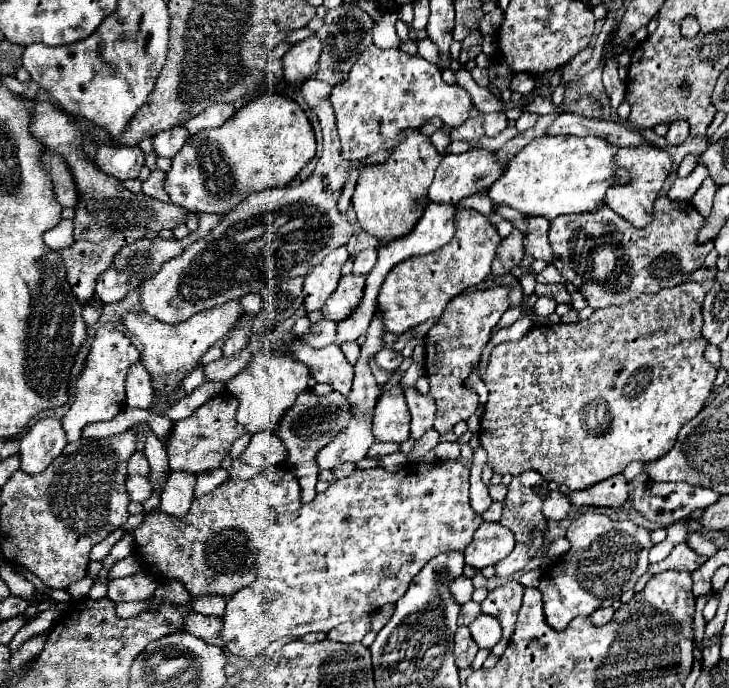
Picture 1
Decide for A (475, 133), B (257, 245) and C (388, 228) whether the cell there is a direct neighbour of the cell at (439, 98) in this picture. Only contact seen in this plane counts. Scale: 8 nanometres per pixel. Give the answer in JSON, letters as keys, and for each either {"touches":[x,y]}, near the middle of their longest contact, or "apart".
{"A":{"touches":[460,124]},"B":{"touches":[338,134]},"C":{"touches":[404,135]}}

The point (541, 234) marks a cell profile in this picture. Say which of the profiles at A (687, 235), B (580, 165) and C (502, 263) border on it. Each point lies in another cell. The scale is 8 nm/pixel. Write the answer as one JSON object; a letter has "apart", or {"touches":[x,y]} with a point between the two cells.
{"A":{"touches":[549,242]},"B":{"touches":[540,217]},"C":{"touches":[524,243]}}

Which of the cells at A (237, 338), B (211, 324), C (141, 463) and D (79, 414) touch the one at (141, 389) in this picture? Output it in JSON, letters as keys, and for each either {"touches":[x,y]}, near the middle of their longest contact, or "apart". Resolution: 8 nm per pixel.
{"A":"apart","B":{"touches":[150,379]},"C":"apart","D":{"touches":[125,381]}}

